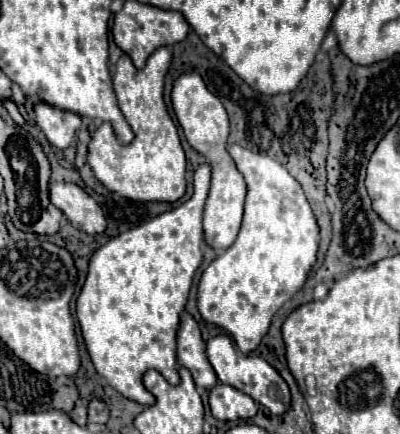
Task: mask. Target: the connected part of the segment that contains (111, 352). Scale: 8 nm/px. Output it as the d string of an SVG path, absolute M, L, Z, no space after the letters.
M203 163L195 171L195 193L193 197L161 215L139 223L103 247L99 247L89 263L87 281L77 299L77 319L83 331L83 339L87 343L91 361L99 375L107 379L107 383L119 391L121 395L141 403L153 405L155 397L143 387L143 373L149 369L161 371L161 375L171 383L179 383L177 373L177 329L181 321L181 313L185 311L189 291L193 285L193 277L203 263L203 207L209 195L211 183L211 165Z

